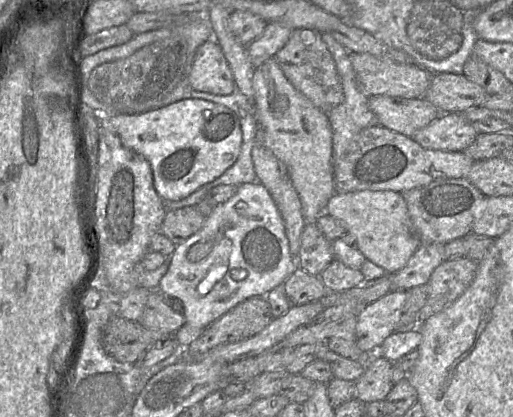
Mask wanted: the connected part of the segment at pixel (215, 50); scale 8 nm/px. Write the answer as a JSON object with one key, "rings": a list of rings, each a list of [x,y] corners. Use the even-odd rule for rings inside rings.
{"rings":[[[213,38],[196,50],[188,78],[196,91],[229,95],[235,90],[232,71],[221,47]]]}

